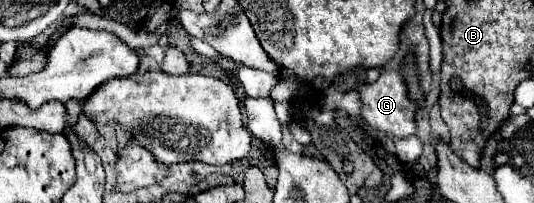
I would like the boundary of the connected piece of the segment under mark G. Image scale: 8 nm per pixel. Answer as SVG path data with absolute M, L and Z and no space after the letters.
M382 71L376 83L360 87L360 95L362 95L362 115L370 127L386 131L394 137L410 137L416 133L416 119L414 119L416 105L408 97L406 79L402 77L402 73Z

